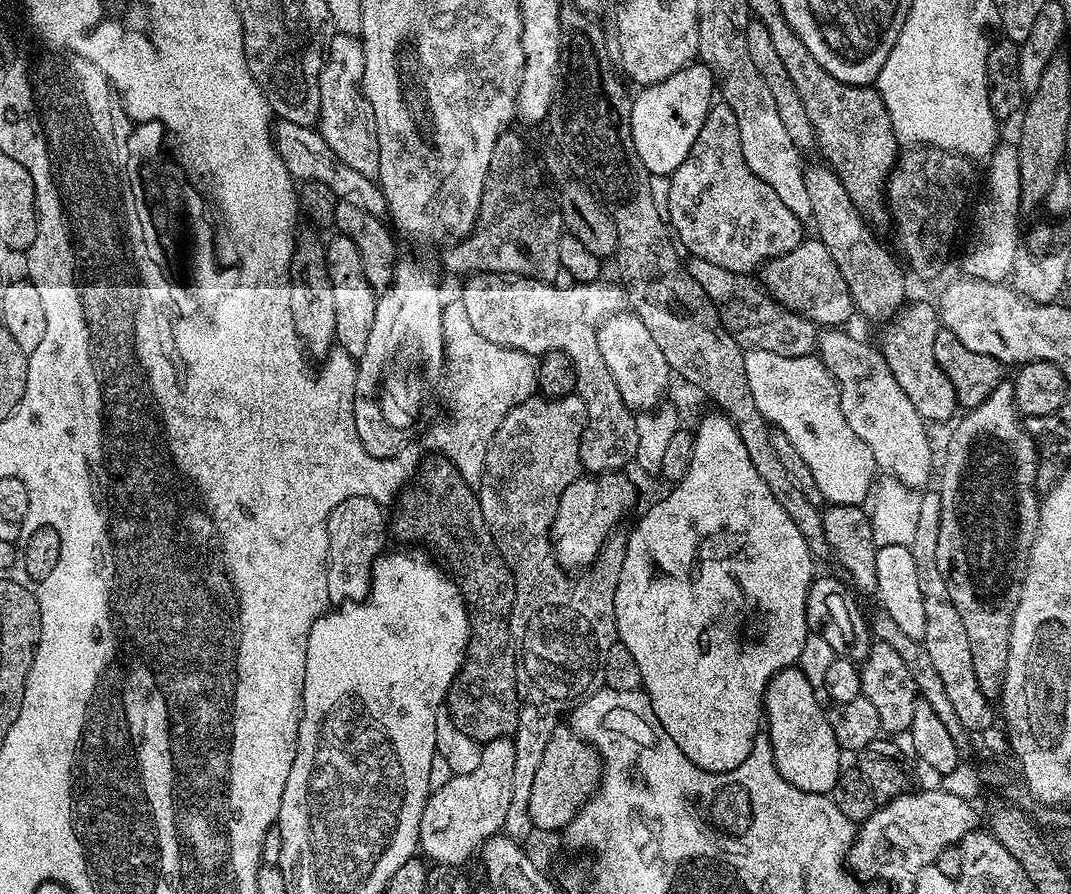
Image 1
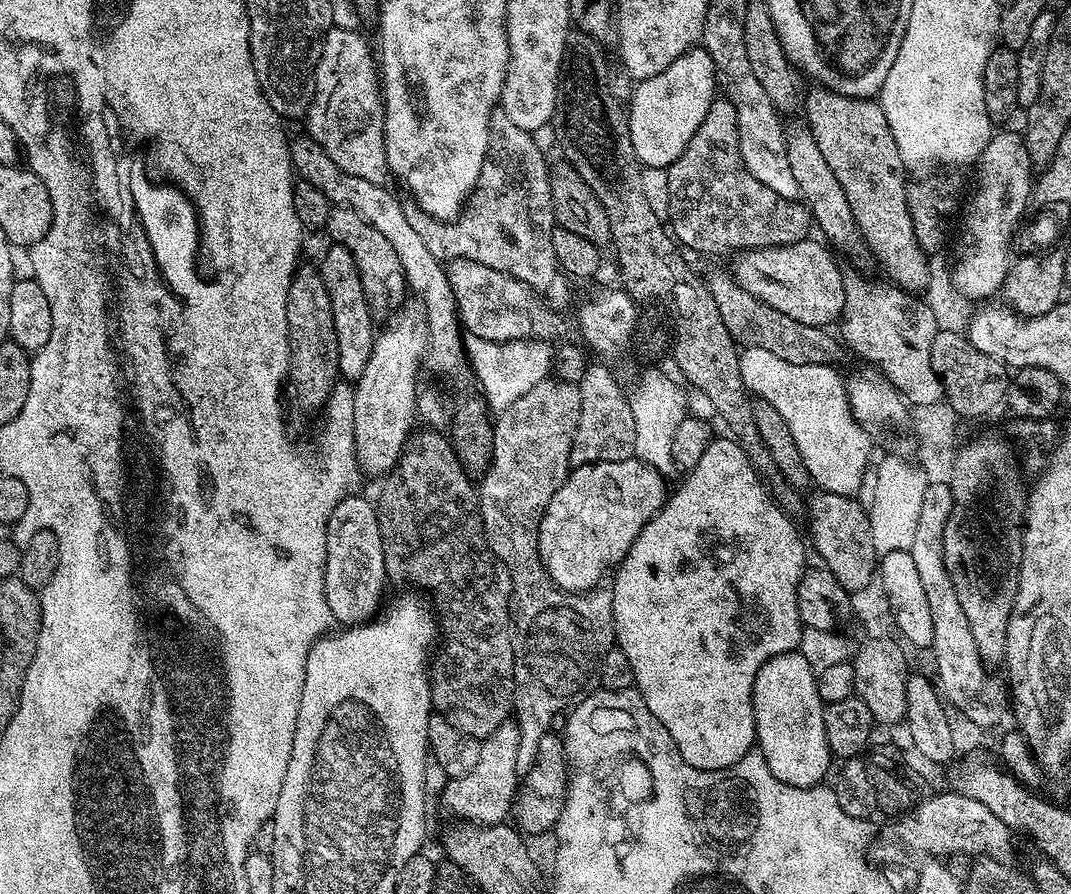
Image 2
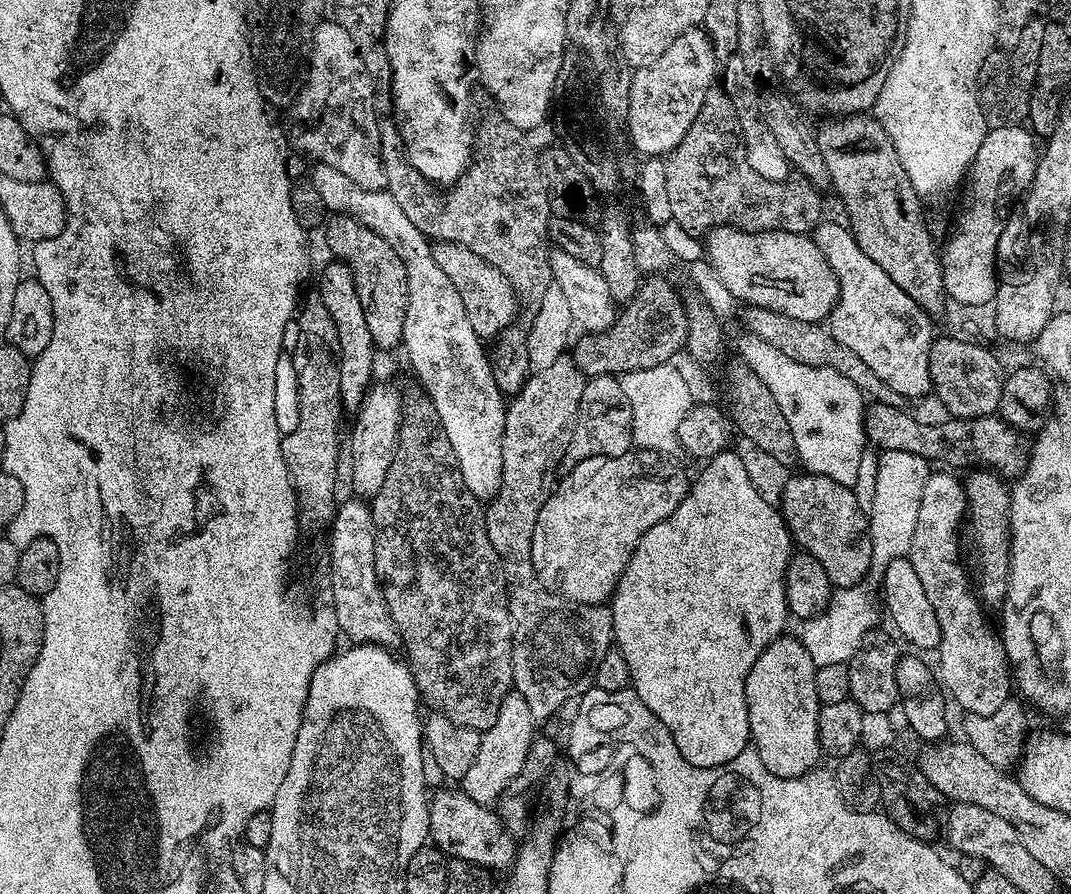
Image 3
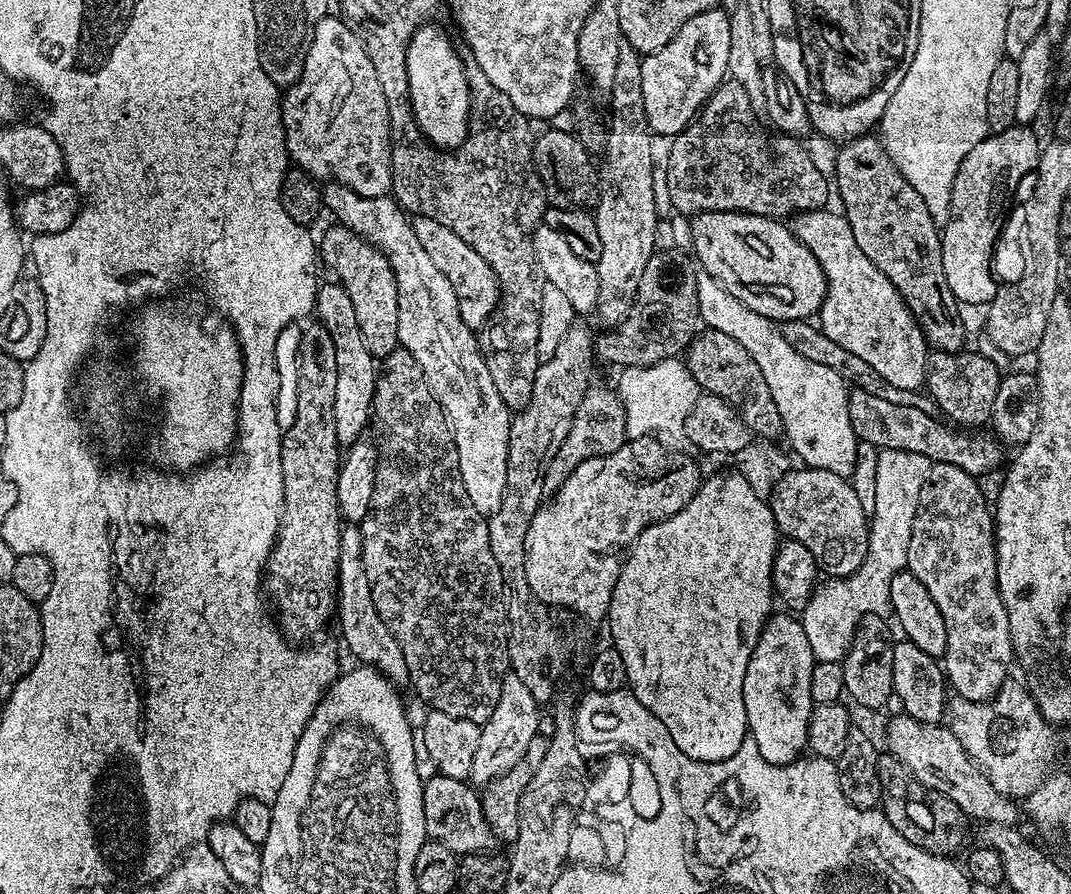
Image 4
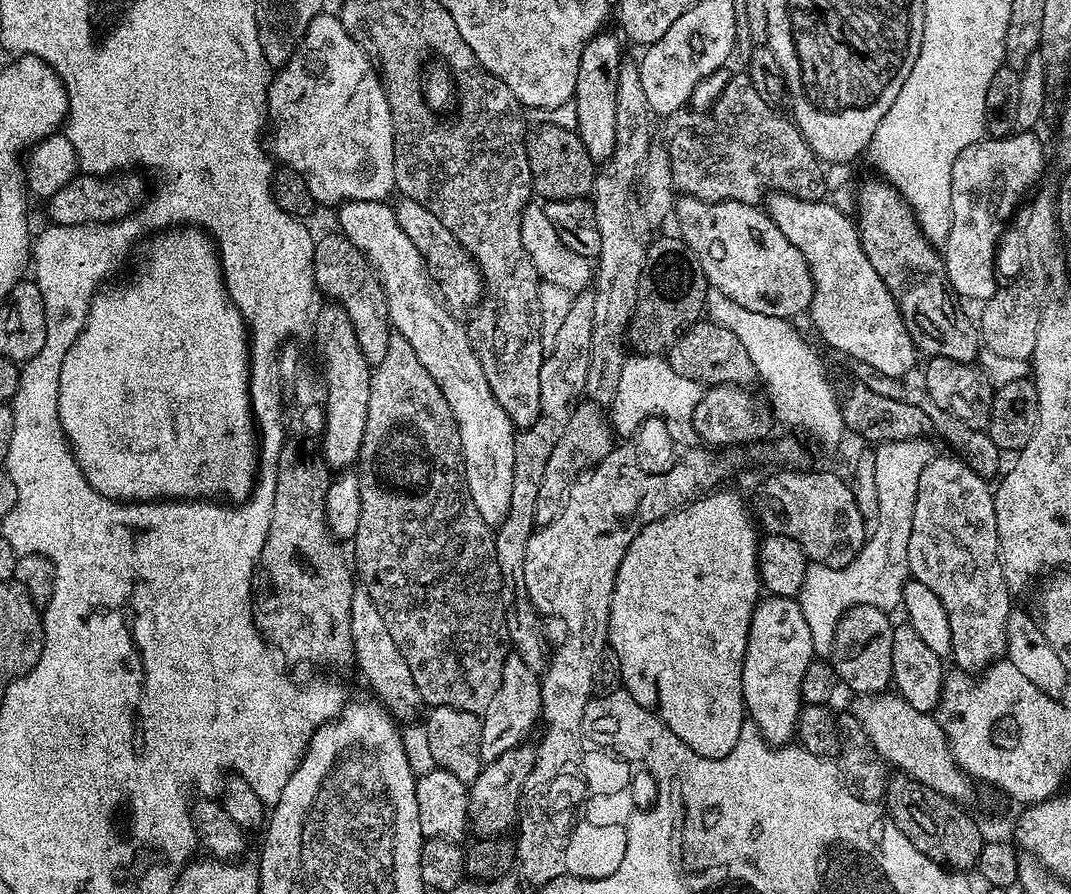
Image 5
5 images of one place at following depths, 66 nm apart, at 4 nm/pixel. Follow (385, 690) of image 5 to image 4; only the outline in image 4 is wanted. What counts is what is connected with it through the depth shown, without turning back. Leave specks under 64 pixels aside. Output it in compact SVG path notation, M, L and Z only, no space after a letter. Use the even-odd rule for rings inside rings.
M344 526L340 530L340 560L338 561L338 620L340 632L344 635L344 644L357 656L357 661L383 672L393 684L407 685L408 667L402 654L402 646L390 634L386 622L374 606L370 582L366 578L366 566L362 554L362 534L359 527Z

